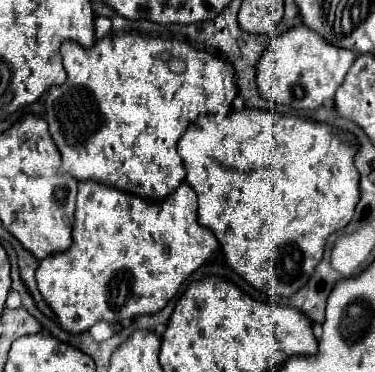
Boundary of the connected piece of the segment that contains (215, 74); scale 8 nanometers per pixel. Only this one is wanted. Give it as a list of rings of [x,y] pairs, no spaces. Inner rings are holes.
[[[111,35],[97,41],[91,49],[83,49],[77,43],[65,41],[61,45],[61,55],[67,81],[47,91],[45,119],[49,123],[49,133],[61,151],[63,169],[77,181],[93,179],[151,201],[169,197],[169,193],[173,193],[173,189],[185,181],[185,167],[177,153],[177,141],[189,123],[201,113],[213,113],[219,103],[221,115],[227,115],[233,99],[237,97],[233,67],[211,53],[191,49],[187,43],[179,43],[173,51],[169,51],[161,39]],[[171,57],[185,59],[185,73],[175,75],[169,71]]]

